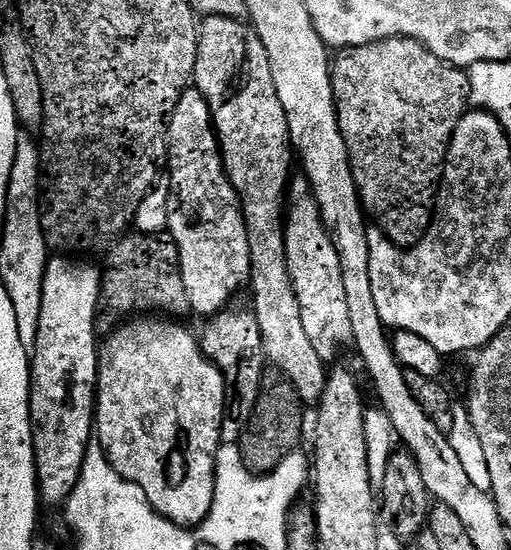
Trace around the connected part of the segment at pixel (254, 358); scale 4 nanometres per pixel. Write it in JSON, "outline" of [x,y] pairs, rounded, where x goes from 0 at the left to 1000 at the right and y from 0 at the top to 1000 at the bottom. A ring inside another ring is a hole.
{"outline":[[[497,562],[431,564],[427,571],[403,580],[405,595],[393,600],[397,644],[436,680],[444,700],[444,742],[436,747],[436,776],[429,787],[431,805],[460,807],[476,793],[476,780],[495,756],[495,742],[507,725],[507,713],[519,700],[515,665],[524,664],[523,647],[515,640],[515,613],[503,589]]]}

